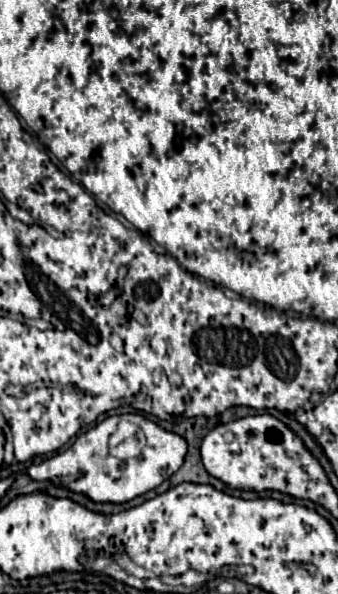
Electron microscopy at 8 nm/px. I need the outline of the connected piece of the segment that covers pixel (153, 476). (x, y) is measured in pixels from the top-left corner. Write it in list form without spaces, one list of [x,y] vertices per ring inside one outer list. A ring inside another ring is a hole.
[[[140,413],[112,415],[112,417],[106,417],[102,423],[94,425],[94,429],[88,429],[86,433],[78,435],[76,441],[66,451],[52,455],[42,463],[30,465],[28,475],[36,481],[52,479],[58,485],[68,487],[70,491],[88,495],[92,501],[126,503],[126,501],[130,501],[150,489],[156,489],[164,479],[168,479],[172,473],[176,473],[180,469],[180,465],[184,463],[186,449],[188,449],[188,443],[182,435],[162,429],[160,425],[156,425],[154,421],[146,419]],[[120,419],[128,419],[134,425],[138,425],[148,439],[142,455],[136,459],[122,461],[122,459],[108,455],[108,437],[116,431],[116,425]]]

